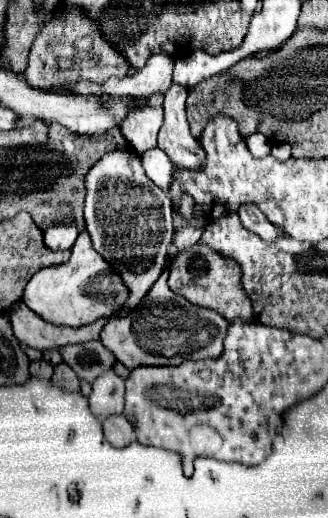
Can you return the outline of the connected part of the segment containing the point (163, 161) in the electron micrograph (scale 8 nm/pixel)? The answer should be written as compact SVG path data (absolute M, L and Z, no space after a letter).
M158 147L156 149L150 149L142 155L142 163L144 163L144 169L146 169L146 175L162 189L162 191L168 191L170 189L170 181L172 181L172 171L174 171L174 165L170 163L168 155L162 153Z

